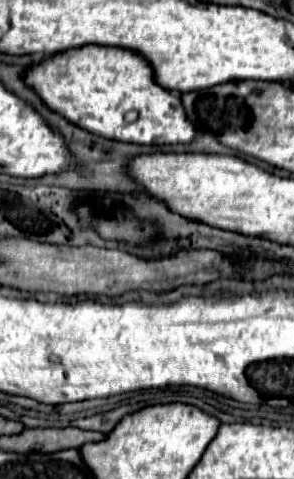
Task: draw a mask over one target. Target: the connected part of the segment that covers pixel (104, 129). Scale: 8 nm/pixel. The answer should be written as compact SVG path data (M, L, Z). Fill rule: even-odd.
M87 44L63 50L51 58L29 66L23 82L43 100L43 104L63 114L63 118L99 134L103 138L133 144L187 144L195 138L195 128L187 122L179 94L161 88L153 80L153 70L139 54L123 48L107 48ZM125 112L137 112L133 122L125 120Z

